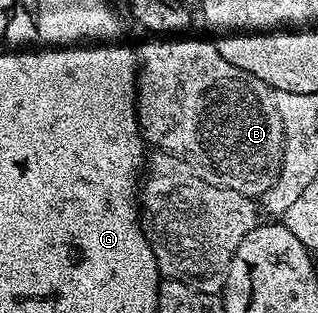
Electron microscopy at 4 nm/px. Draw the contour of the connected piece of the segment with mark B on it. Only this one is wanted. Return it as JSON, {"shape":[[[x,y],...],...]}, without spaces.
{"shape":[[[162,35],[157,39],[150,39],[154,41],[146,41],[142,46],[137,46],[136,56],[139,71],[136,78],[136,108],[138,110],[138,128],[142,130],[145,144],[155,150],[176,155],[181,161],[188,163],[188,167],[192,167],[192,171],[196,171],[196,175],[200,175],[200,179],[204,179],[210,185],[219,185],[225,189],[240,191],[240,195],[251,199],[261,198],[262,194],[267,193],[272,187],[272,183],[278,181],[278,173],[282,170],[284,131],[274,102],[275,90],[260,79],[256,79],[256,75],[248,75],[248,71],[228,63],[228,59],[224,59],[224,55],[220,55],[218,46],[213,40],[197,41],[194,37],[186,36],[190,35]]]}

